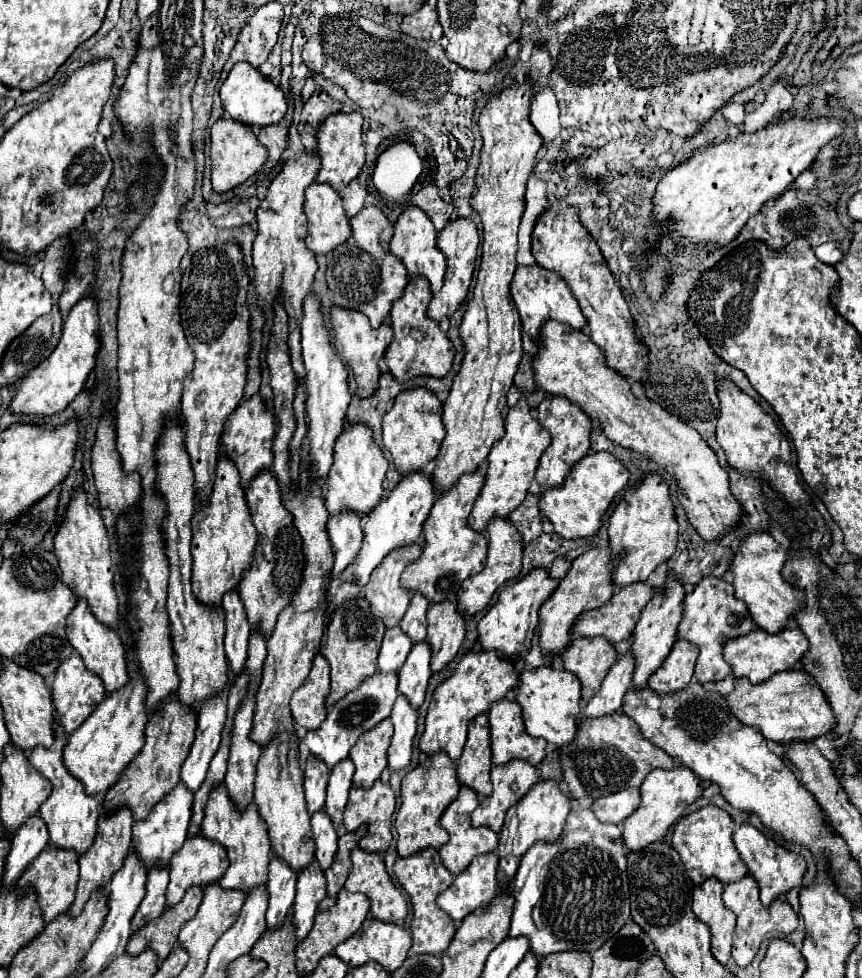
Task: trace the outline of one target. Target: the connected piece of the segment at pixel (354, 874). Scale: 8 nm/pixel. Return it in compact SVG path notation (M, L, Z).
M354 848L352 850L352 868L350 868L350 874L348 874L348 880L346 880L346 890L352 890L352 892L362 892L370 898L372 902L372 916L382 920L382 922L392 922L392 924L398 924L398 926L404 926L404 918L408 914L408 908L406 908L406 900L402 896L402 892L394 886L390 874L386 872L386 866L384 866L384 860L382 856L378 854L370 854L370 852L364 852L362 848Z

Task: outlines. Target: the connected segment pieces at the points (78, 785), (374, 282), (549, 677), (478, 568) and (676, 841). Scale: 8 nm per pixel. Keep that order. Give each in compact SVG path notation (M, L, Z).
M56 720L54 722L54 744L50 748L42 748L42 746L36 746L32 752L30 752L30 762L32 766L42 772L50 782L52 782L52 794L48 796L48 800L42 802L42 808L40 808L40 816L42 820L46 822L48 826L48 832L50 832L50 844L52 846L58 846L58 848L72 848L76 850L78 854L84 854L92 842L94 842L94 836L96 836L96 820L98 820L98 814L100 814L100 804L102 804L102 798L100 796L90 796L86 794L82 782L78 778L74 778L66 766L64 766L64 758L62 758L62 750L66 746L66 732L64 728L60 726L60 722Z
M362 208L350 220L350 224L354 230L352 238L348 238L344 244L328 254L328 290L336 306L366 314L372 328L378 328L386 322L392 304L404 294L404 288L408 284L408 272L400 264L402 260L390 254L388 244L392 238L392 224L380 208Z
M540 666L524 670L520 674L520 686L516 688L516 702L522 706L526 732L534 738L544 738L550 744L568 744L578 728L580 718L580 680L564 668Z
M478 468L472 474L460 476L448 492L442 492L438 496L428 520L424 522L424 552L414 564L408 564L402 572L402 588L410 592L422 592L432 604L436 604L442 600L454 600L460 584L468 576L474 576L484 570L488 540L482 532L474 532L472 528L468 528L468 514L482 486L484 472Z
M704 806L688 816L684 816L672 832L672 846L682 858L686 874L692 878L694 884L702 884L706 878L718 878L722 884L736 882L748 874L746 864L742 862L734 842L732 842L734 822L730 814L718 806Z

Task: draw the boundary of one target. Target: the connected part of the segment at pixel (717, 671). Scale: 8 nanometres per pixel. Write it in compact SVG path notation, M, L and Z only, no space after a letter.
M710 576L706 580L700 580L690 594L684 598L684 618L678 626L678 638L694 642L700 648L700 656L696 662L696 680L700 684L704 682L720 682L726 676L732 674L730 664L722 656L722 644L734 636L748 634L746 628L752 626L754 620L750 620L750 612L746 612L746 606L742 606L740 600L734 598L734 588L724 578Z

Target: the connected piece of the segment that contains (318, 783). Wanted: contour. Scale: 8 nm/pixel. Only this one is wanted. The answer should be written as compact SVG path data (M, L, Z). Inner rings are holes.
M310 754L304 766L304 792L306 792L306 804L310 814L324 808L328 776L330 776L330 768L322 760L318 760L318 756Z

